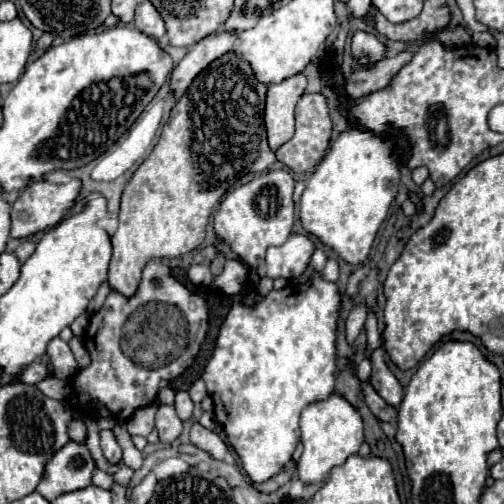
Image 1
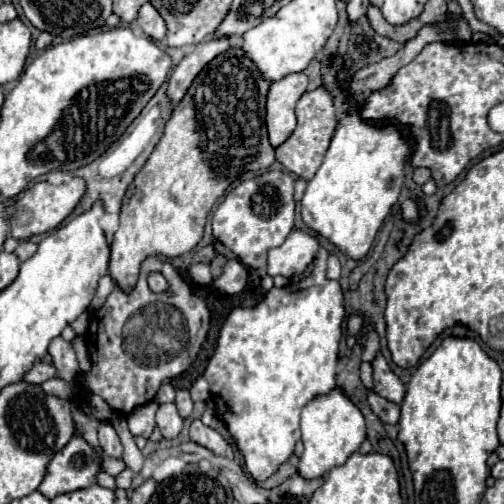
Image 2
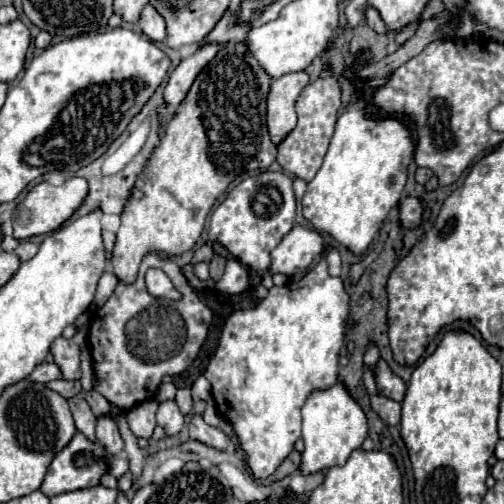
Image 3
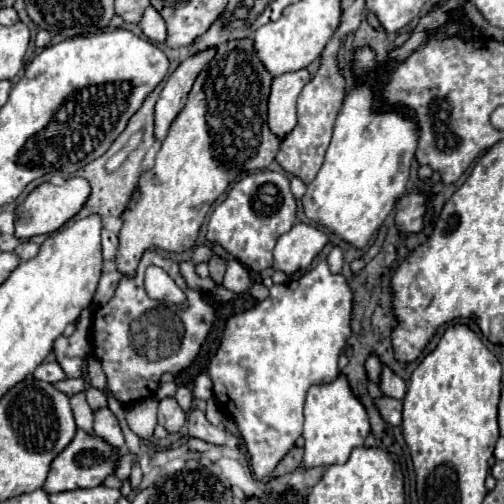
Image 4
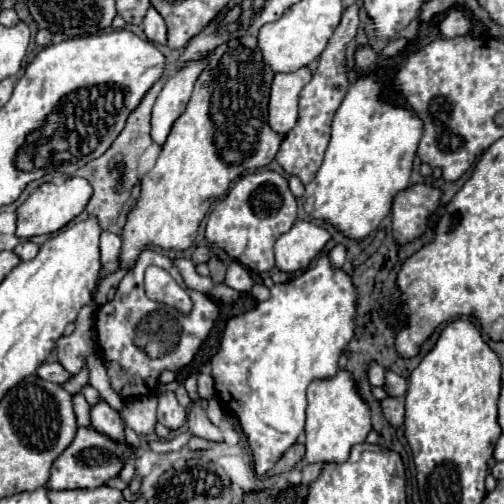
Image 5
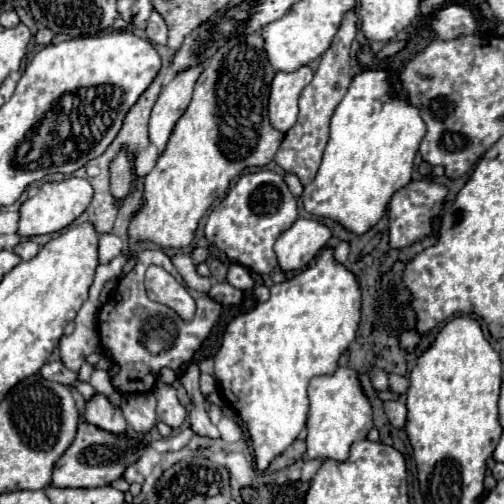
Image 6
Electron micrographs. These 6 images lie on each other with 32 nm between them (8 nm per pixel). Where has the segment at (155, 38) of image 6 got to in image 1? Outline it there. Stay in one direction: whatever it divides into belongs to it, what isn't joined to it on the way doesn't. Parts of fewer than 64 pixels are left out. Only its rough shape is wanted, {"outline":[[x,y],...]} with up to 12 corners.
{"outline":[[150,2],[136,8],[134,26],[150,38],[162,38],[166,26]]}

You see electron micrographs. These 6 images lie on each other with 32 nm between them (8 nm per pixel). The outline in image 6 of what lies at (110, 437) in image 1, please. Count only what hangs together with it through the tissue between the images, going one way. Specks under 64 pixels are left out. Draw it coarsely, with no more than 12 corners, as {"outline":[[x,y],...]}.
{"outline":[[102,392],[86,400],[84,418],[114,434],[128,426],[120,406]]}

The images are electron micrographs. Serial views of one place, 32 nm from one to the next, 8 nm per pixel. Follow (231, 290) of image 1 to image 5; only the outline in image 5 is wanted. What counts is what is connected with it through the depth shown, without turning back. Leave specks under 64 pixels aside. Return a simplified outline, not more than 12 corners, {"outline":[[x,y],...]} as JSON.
{"outline":[[232,262],[224,284],[248,292],[252,282],[242,264]]}

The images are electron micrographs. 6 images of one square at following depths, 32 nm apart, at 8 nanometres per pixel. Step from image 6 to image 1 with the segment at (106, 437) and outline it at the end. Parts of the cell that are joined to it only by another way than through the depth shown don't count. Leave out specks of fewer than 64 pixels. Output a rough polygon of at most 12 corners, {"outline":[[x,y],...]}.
{"outline":[[70,440],[48,460],[38,492],[46,500],[92,484],[96,462]]}

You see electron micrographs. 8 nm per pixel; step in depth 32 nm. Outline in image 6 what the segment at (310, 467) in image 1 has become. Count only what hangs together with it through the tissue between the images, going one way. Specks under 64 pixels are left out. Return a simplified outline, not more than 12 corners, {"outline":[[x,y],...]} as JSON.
{"outline":[[340,366],[308,386],[306,458],[346,460],[372,404]]}

